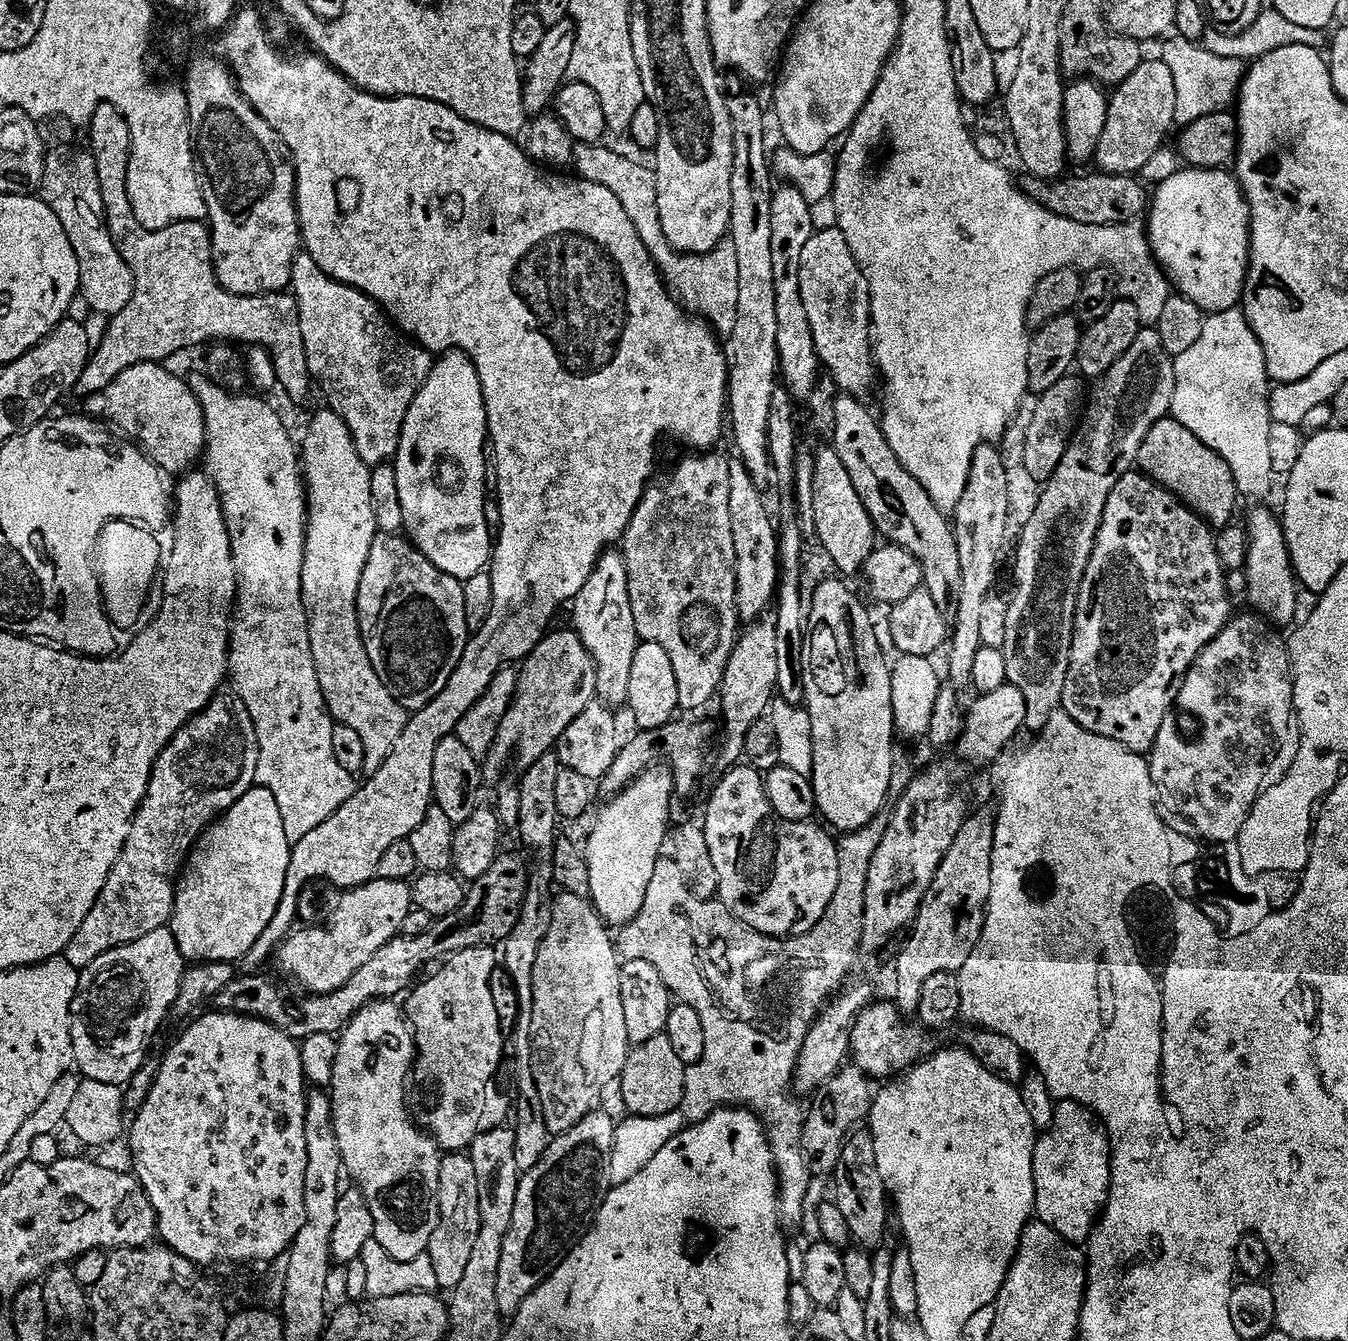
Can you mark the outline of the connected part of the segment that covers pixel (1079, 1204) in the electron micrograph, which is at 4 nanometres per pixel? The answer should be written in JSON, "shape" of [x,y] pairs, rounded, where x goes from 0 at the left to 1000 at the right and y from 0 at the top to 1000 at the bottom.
{"shape":[[[789,822],[786,825],[777,847],[778,862],[772,861],[767,867],[769,904],[790,920],[807,919],[809,916],[811,918],[825,887],[826,853],[818,850],[820,842],[809,826],[801,822]]]}

